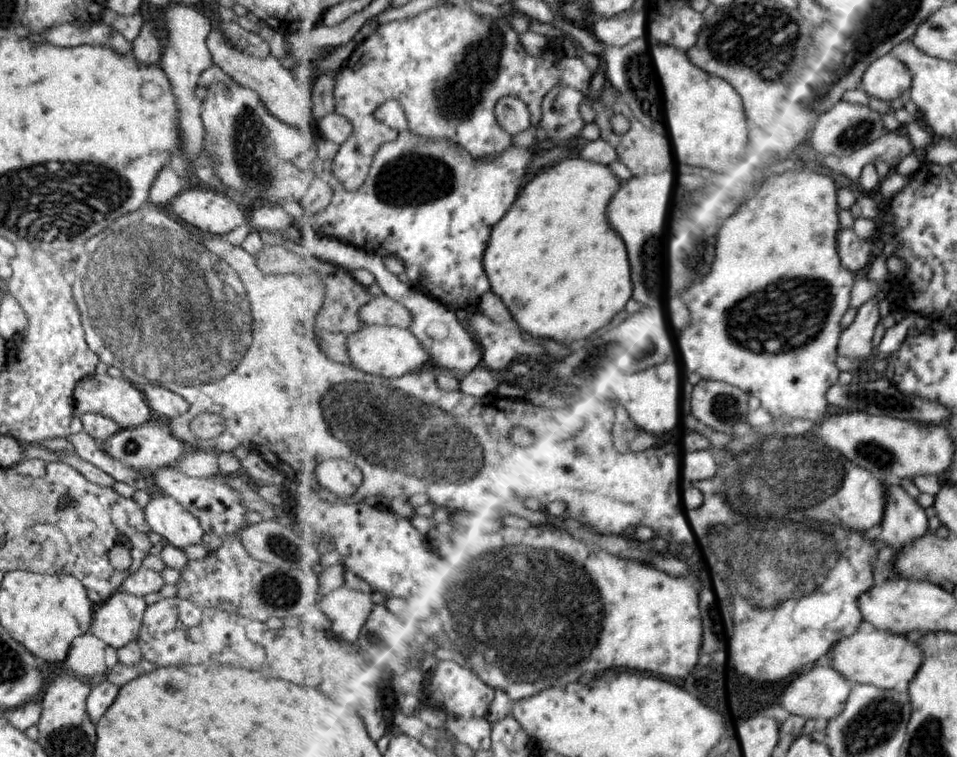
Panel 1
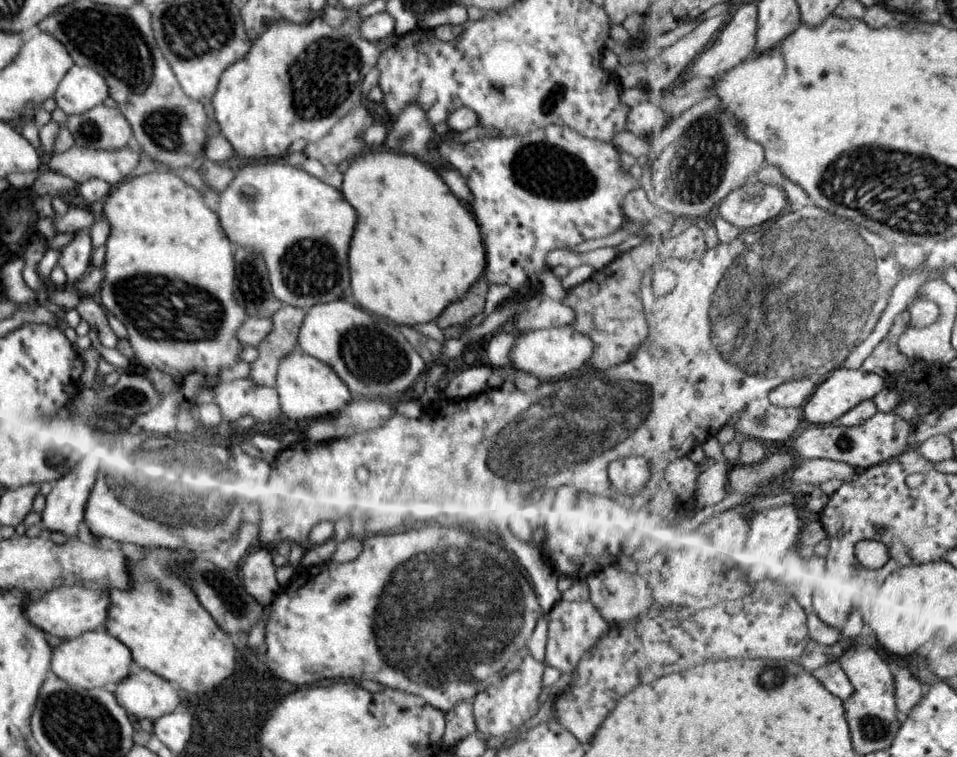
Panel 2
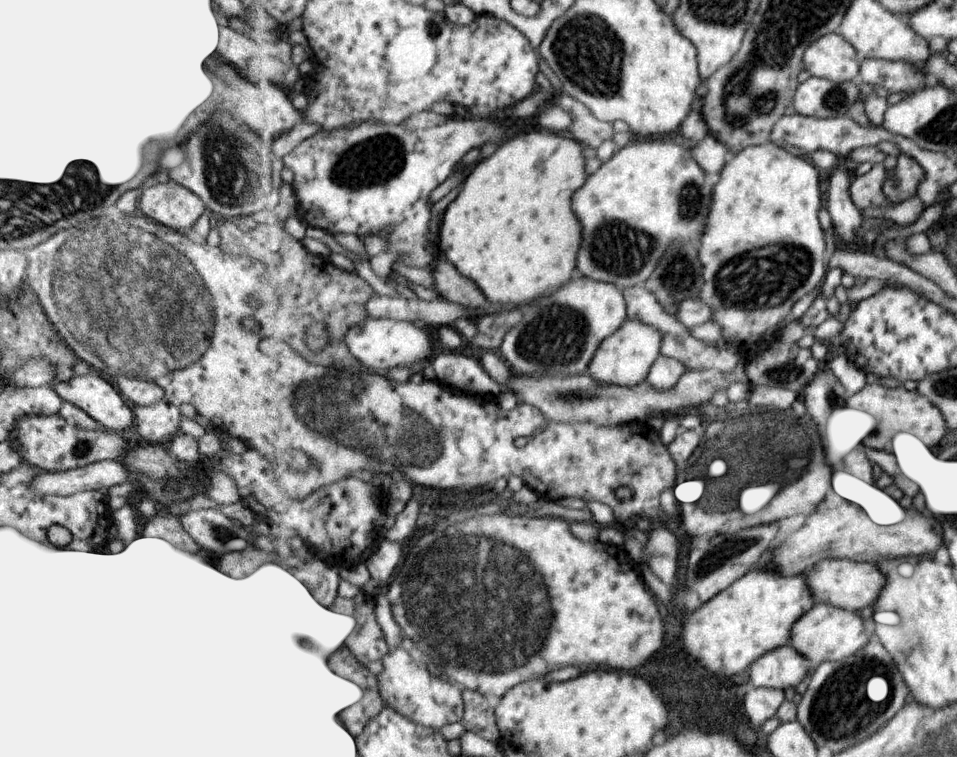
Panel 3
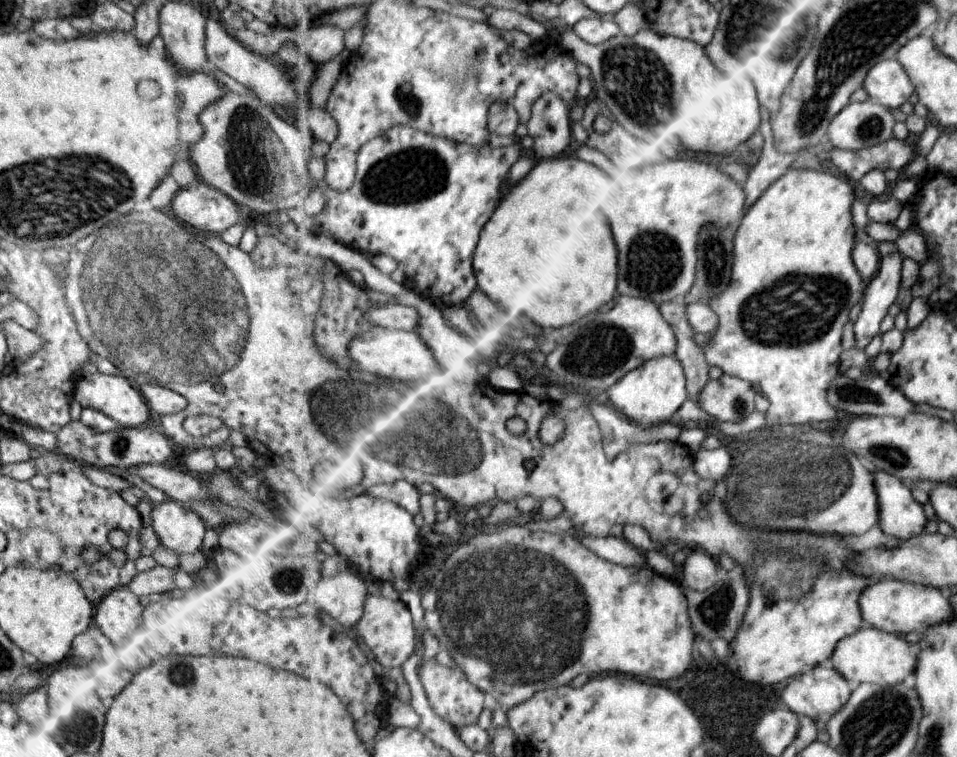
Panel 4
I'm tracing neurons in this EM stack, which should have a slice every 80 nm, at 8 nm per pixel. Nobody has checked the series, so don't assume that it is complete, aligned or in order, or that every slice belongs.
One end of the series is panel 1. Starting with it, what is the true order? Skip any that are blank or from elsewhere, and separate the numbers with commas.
1, 4, 2, 3

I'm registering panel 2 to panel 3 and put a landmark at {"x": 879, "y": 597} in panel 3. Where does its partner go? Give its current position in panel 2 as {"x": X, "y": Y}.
{"x": 51, "y": 627}

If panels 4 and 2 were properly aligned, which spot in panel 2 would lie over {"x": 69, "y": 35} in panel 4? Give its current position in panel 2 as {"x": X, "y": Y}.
{"x": 889, "y": 32}

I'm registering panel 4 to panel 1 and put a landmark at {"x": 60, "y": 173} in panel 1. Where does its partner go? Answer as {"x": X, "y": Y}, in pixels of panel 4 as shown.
{"x": 57, "y": 172}

